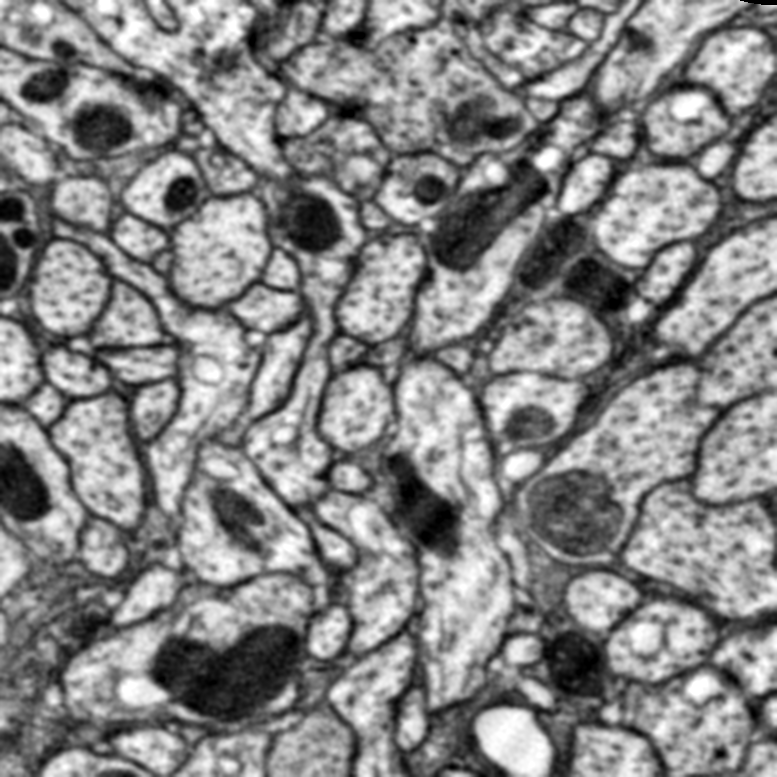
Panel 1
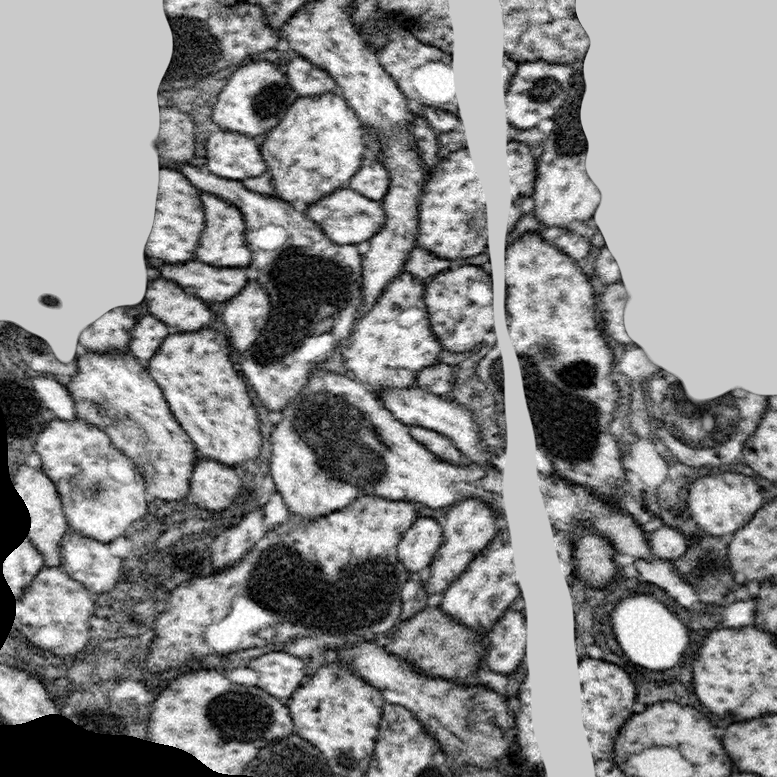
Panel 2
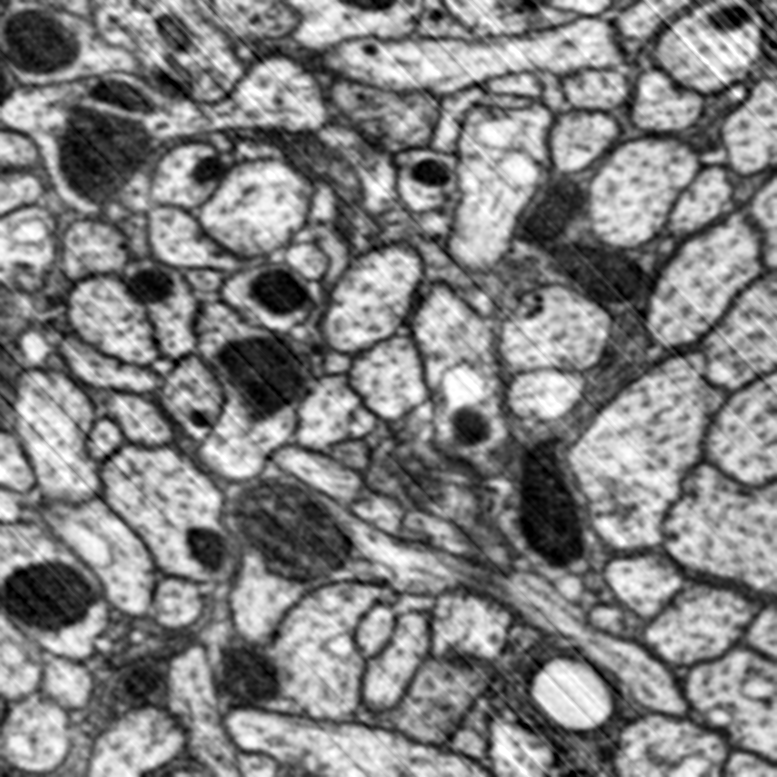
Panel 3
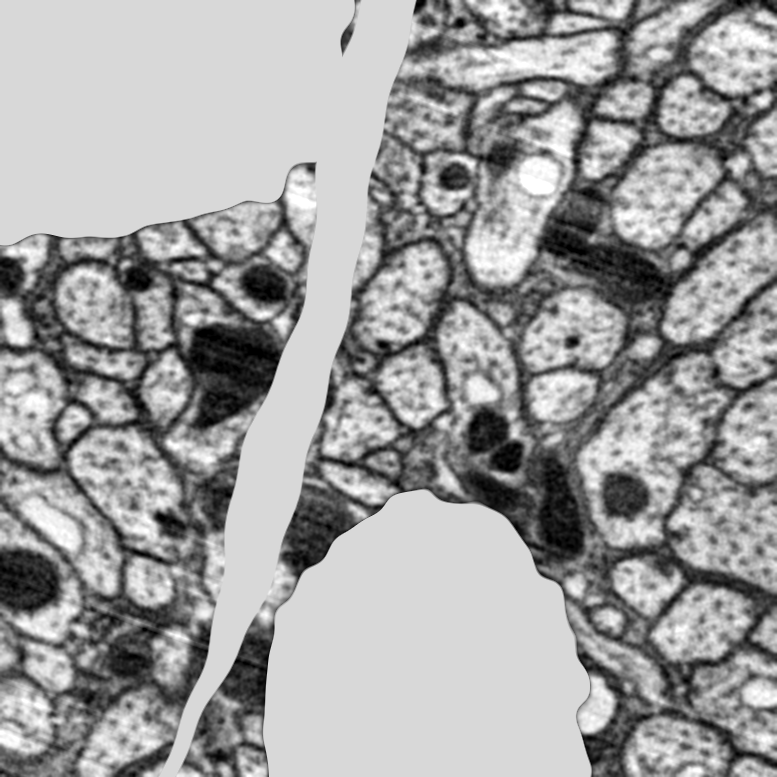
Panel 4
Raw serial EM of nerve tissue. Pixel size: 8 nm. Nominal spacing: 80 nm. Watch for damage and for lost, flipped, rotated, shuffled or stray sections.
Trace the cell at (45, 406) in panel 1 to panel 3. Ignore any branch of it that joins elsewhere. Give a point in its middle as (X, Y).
(106, 438)

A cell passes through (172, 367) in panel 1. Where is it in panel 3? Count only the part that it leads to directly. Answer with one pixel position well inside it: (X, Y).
(92, 367)

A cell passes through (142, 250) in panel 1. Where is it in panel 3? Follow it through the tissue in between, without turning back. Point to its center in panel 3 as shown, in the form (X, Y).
(175, 237)

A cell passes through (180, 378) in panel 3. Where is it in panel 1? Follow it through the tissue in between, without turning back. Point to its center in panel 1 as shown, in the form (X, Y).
(154, 406)

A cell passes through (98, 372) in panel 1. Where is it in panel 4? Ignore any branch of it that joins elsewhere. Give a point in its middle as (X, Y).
(109, 402)

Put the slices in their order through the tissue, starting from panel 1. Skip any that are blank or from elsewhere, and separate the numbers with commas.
1, 2, 4, 3

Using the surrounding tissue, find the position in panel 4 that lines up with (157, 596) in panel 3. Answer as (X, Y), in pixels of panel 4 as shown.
(132, 583)

